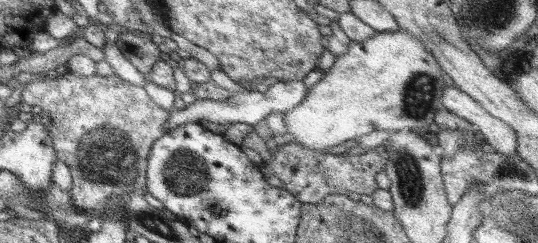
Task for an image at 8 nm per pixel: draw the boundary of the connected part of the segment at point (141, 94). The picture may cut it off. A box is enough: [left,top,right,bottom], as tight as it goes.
[20,72,170,216]

